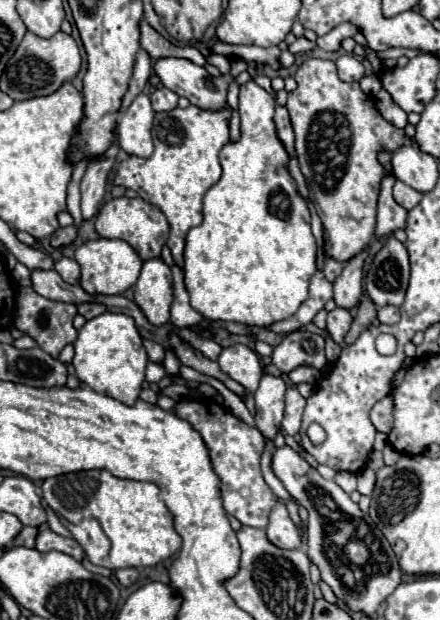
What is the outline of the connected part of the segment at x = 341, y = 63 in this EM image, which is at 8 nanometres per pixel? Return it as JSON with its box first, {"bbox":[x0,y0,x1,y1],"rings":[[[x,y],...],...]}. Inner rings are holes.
{"bbox":[336,54,362,82],"rings":[[[344,54],[336,60],[338,66],[338,76],[344,82],[358,82],[362,78],[362,62],[358,58],[354,58],[352,54]]]}

